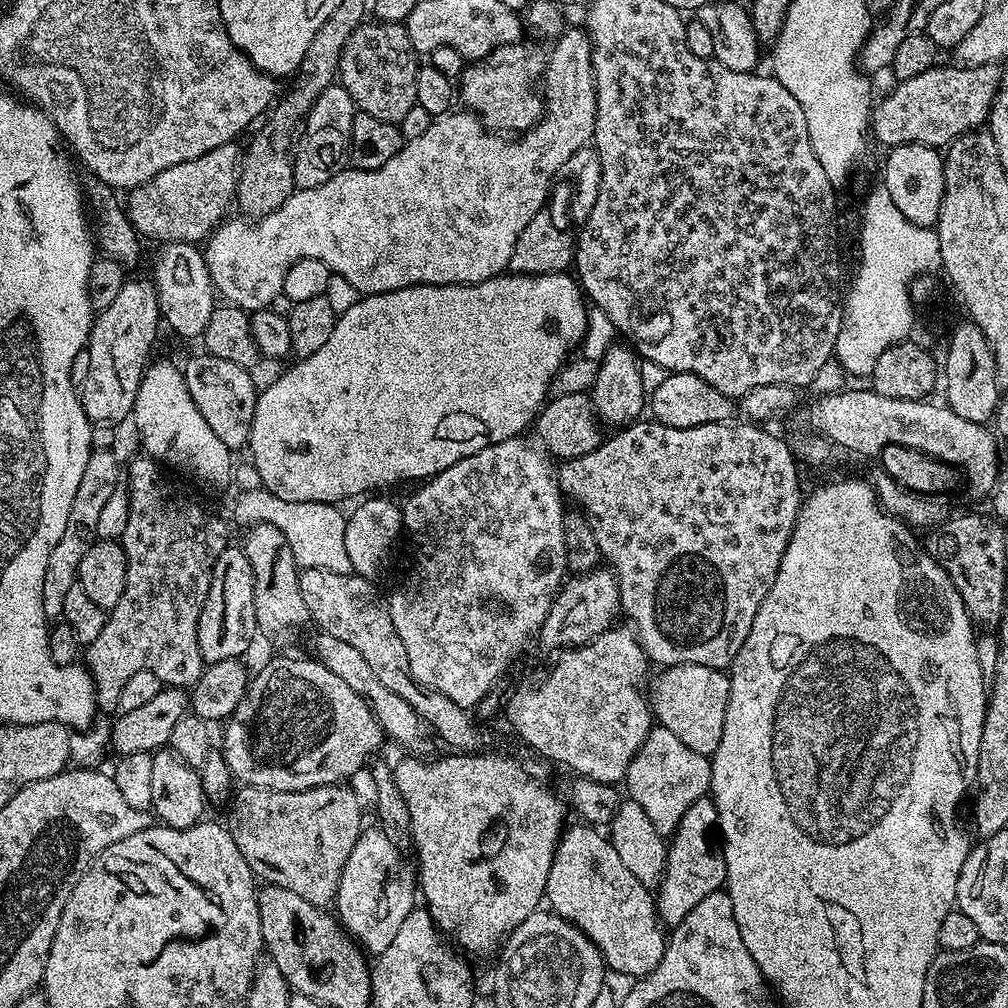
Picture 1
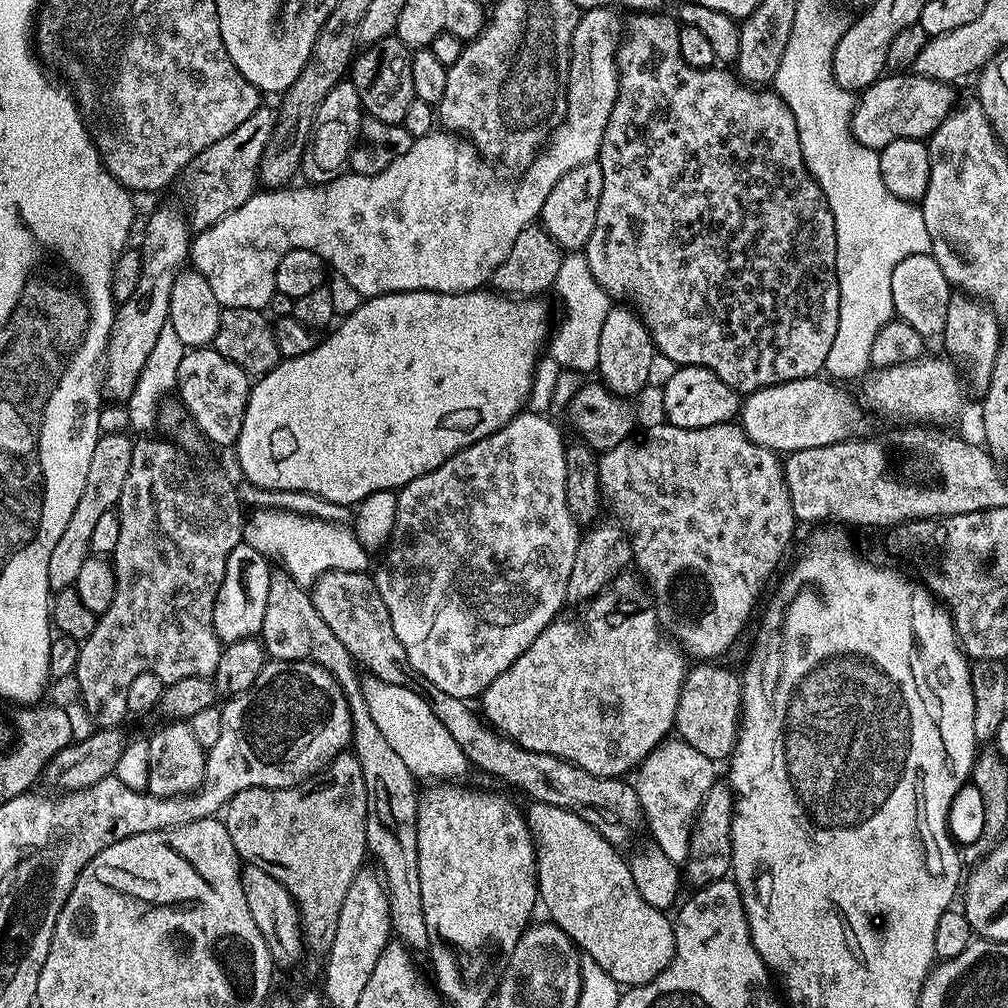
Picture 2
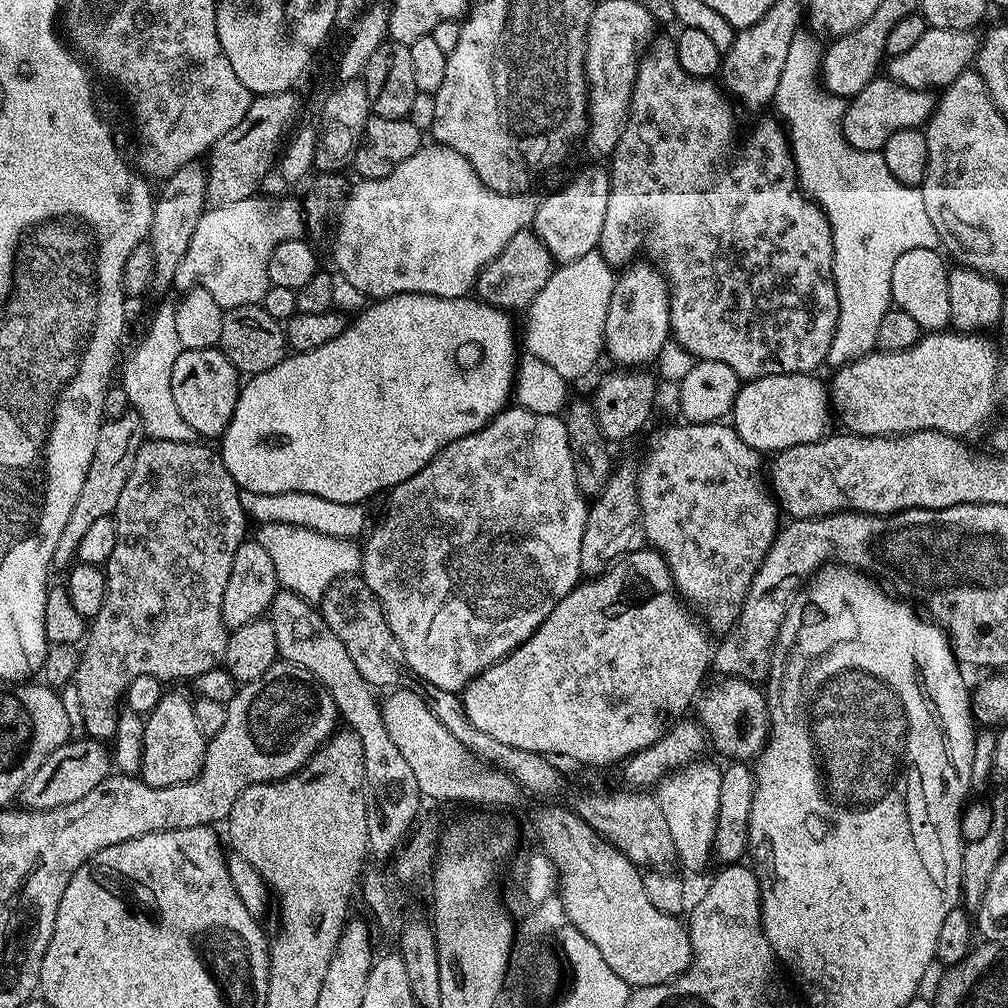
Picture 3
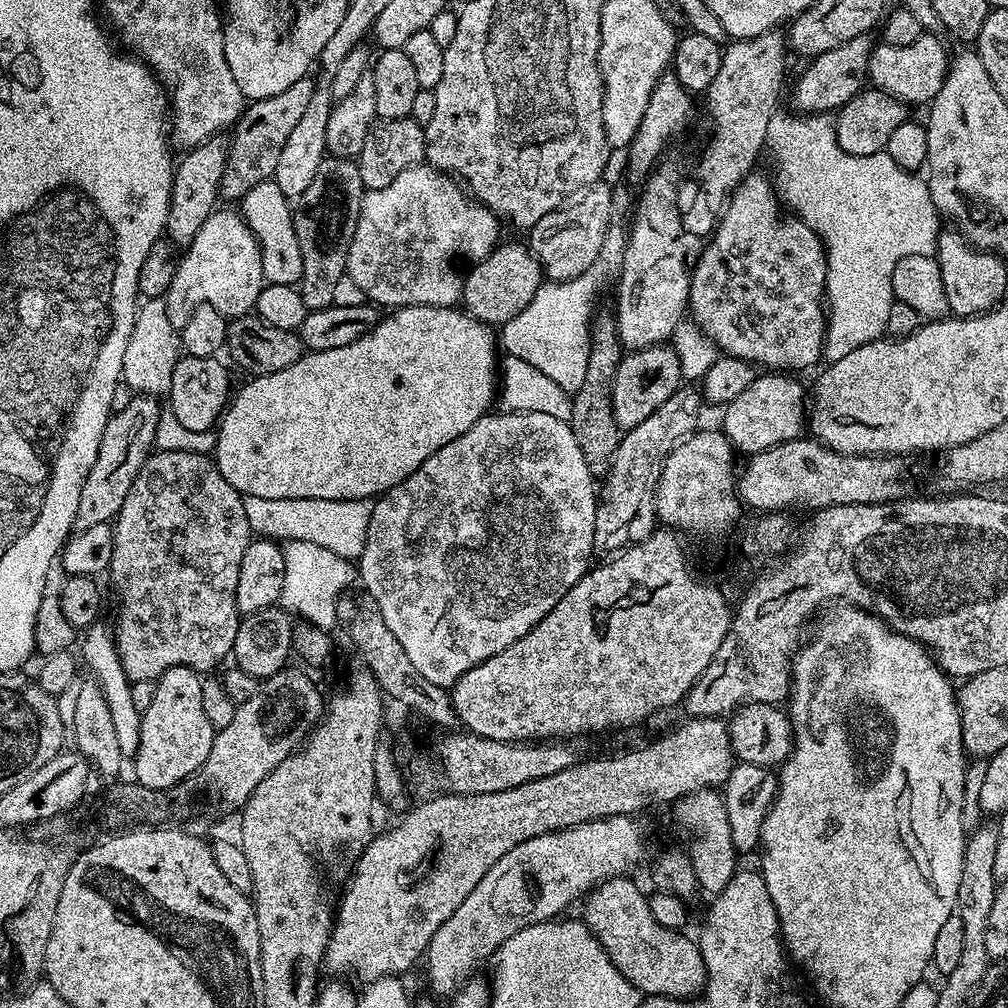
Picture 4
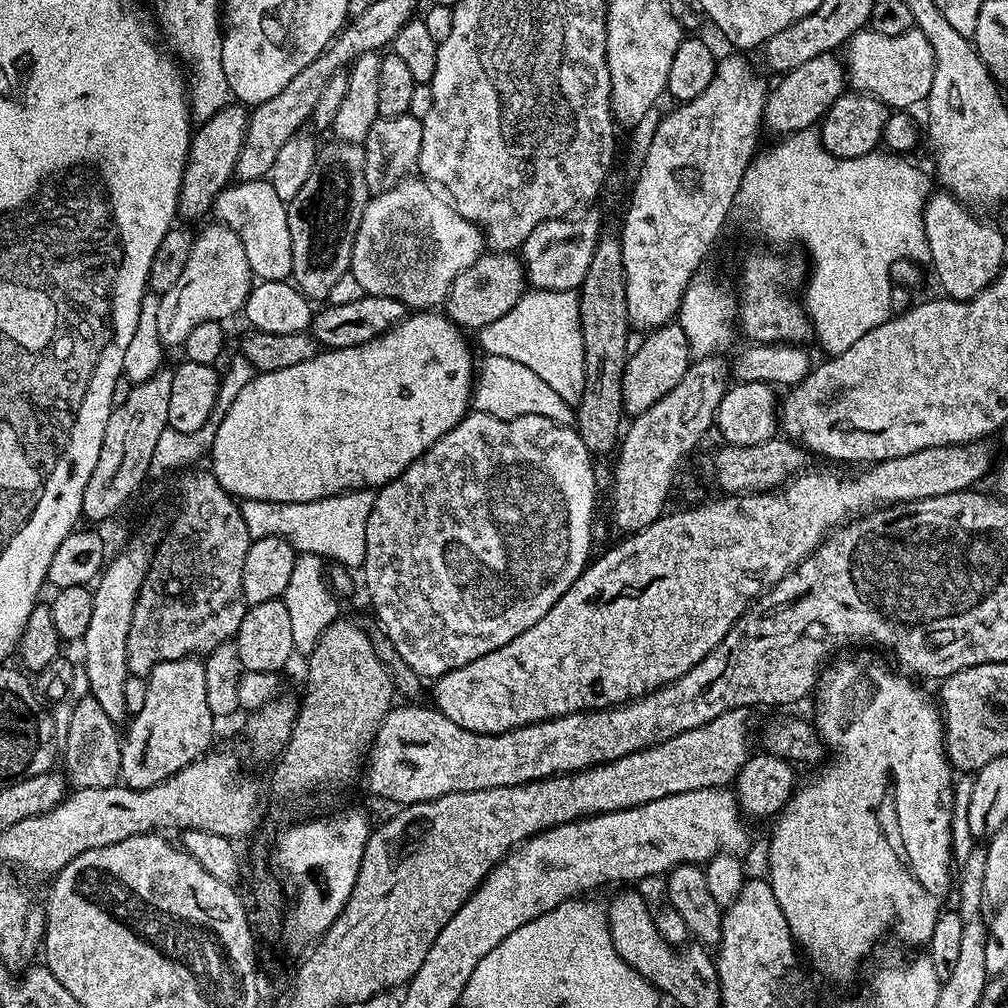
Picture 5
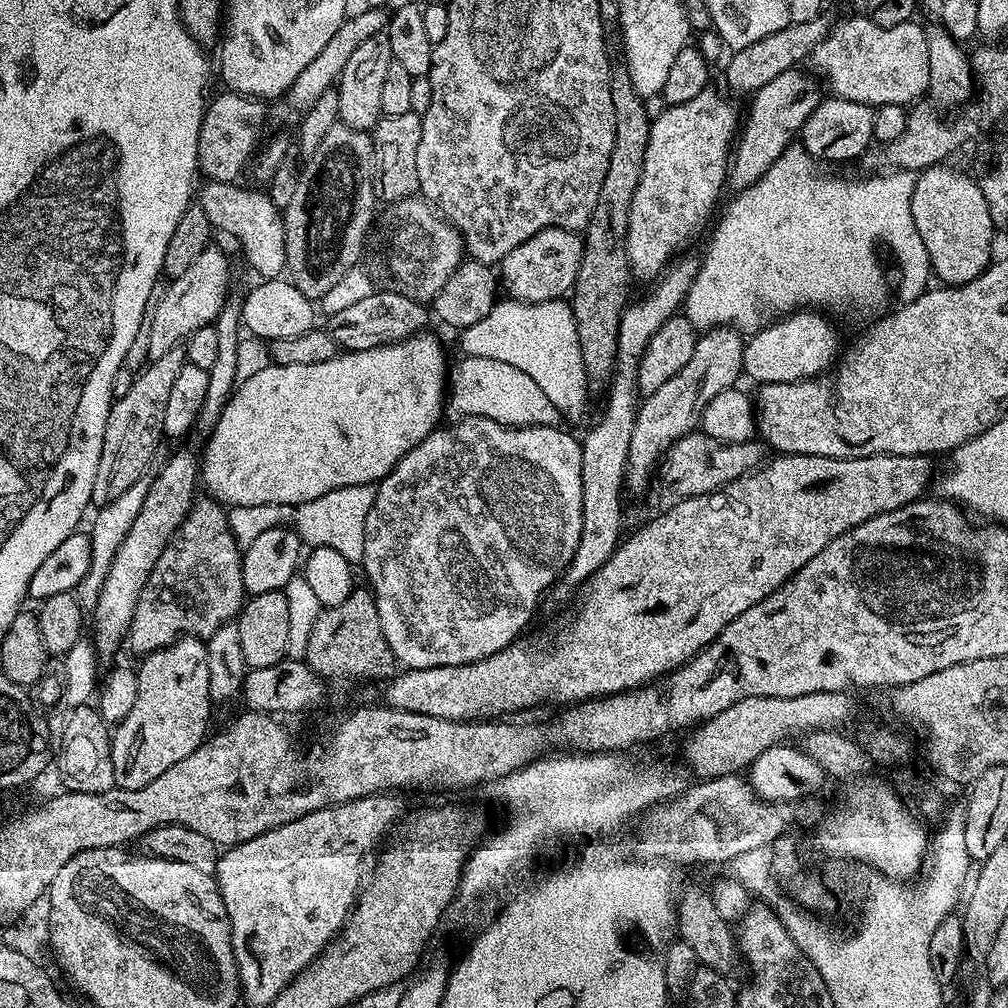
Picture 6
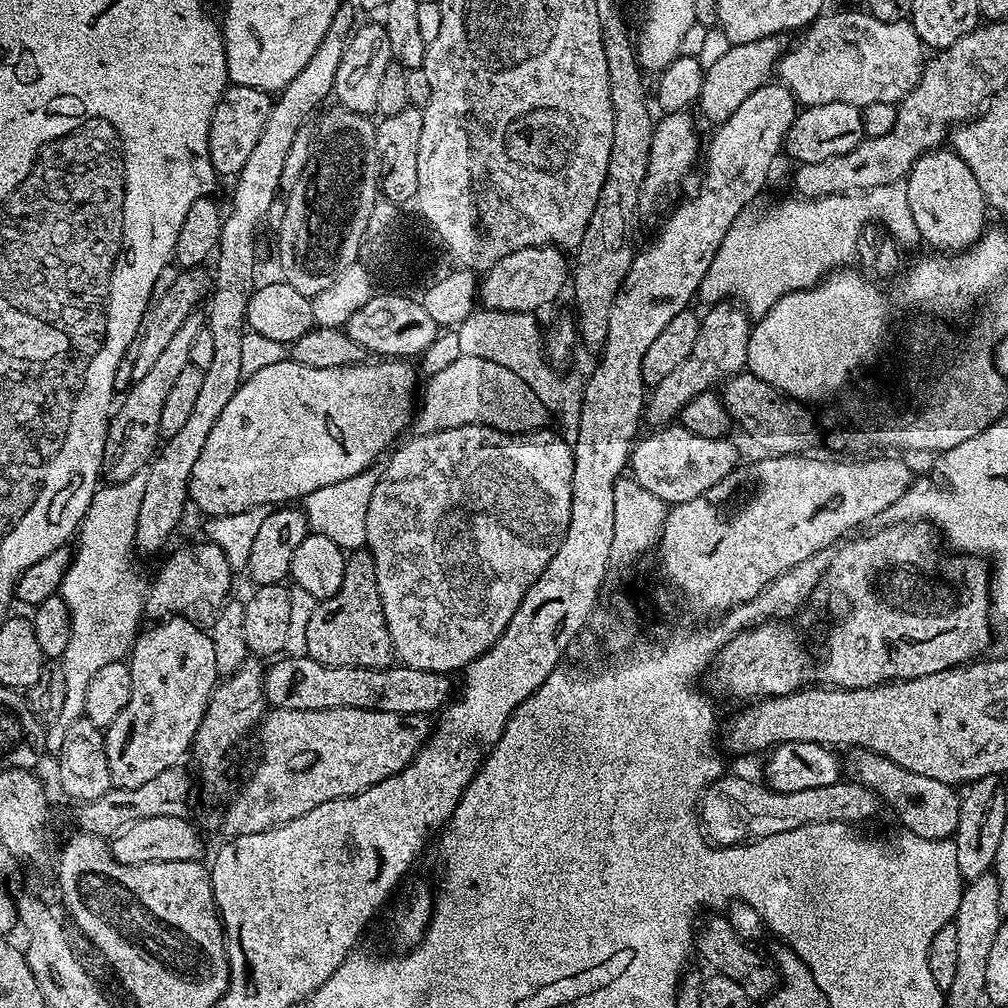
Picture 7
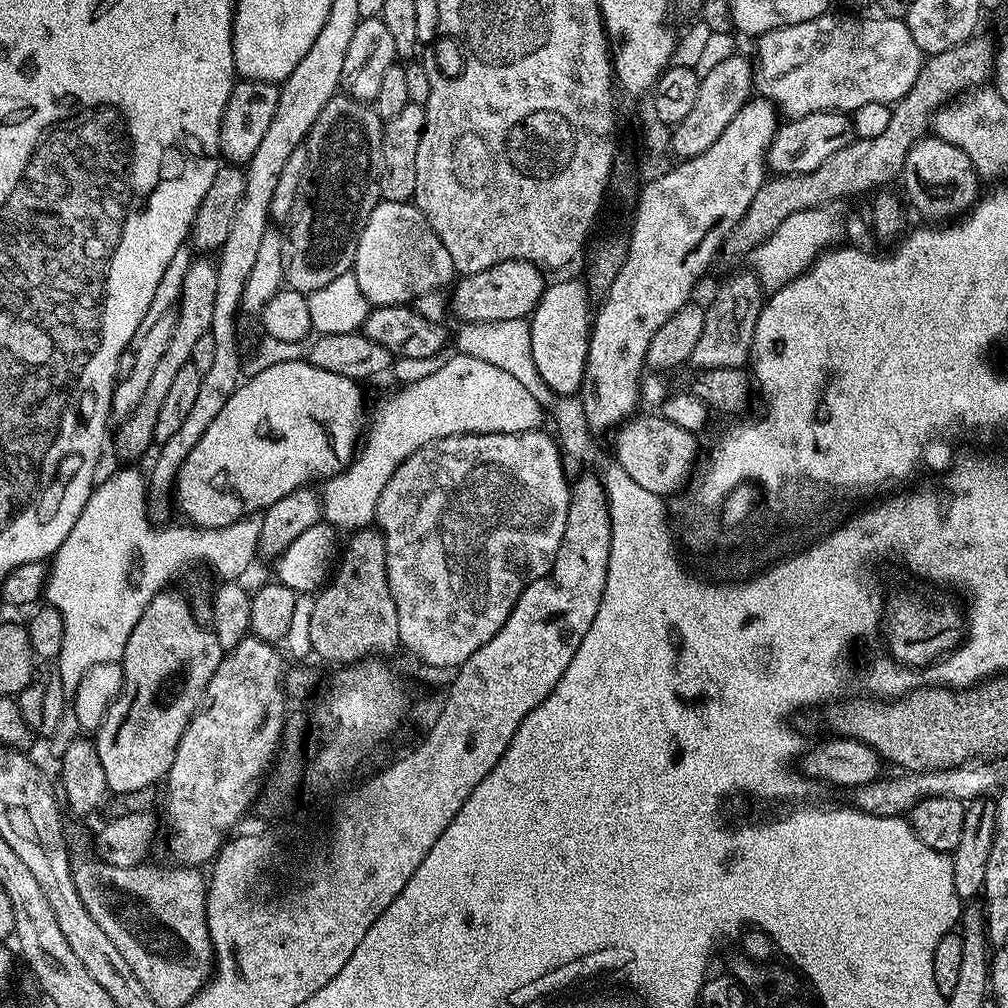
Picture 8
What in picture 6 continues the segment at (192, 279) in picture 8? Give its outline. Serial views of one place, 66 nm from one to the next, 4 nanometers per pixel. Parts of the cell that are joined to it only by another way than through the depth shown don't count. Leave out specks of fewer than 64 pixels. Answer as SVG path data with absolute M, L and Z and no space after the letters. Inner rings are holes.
M183 347L165 348L160 356L151 361L133 379L132 383L113 399L112 409L108 412L106 434L102 438L102 454L98 462L98 474L94 474L94 490L91 503L107 506L113 504L119 496L126 494L134 482L145 479L148 467L156 456L156 447L164 436L164 419L166 402L170 399L170 386L178 378L178 370L186 363L186 352Z

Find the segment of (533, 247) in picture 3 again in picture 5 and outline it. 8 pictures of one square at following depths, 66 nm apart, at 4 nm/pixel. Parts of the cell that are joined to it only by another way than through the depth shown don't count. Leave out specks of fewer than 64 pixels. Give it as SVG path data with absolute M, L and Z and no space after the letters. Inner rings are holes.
M483 253L473 266L460 272L446 301L446 314L463 329L482 329L508 314L528 288L527 270L515 253Z

